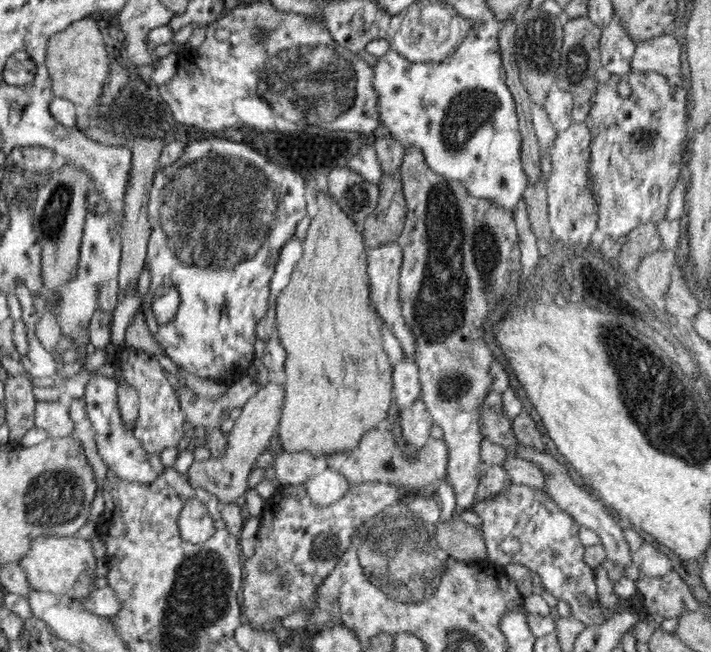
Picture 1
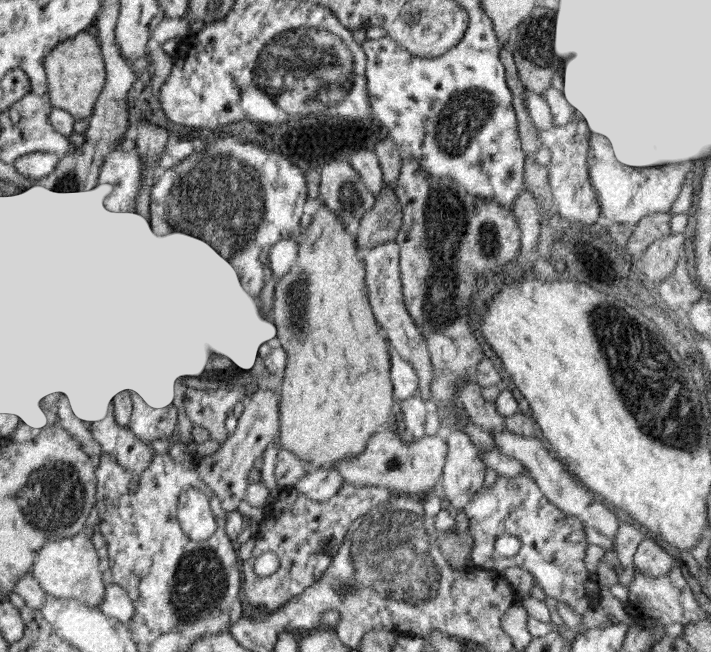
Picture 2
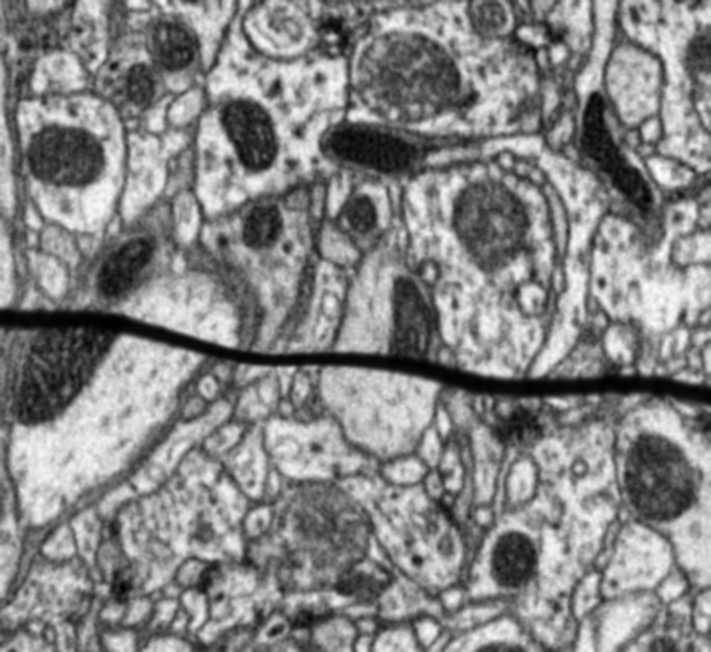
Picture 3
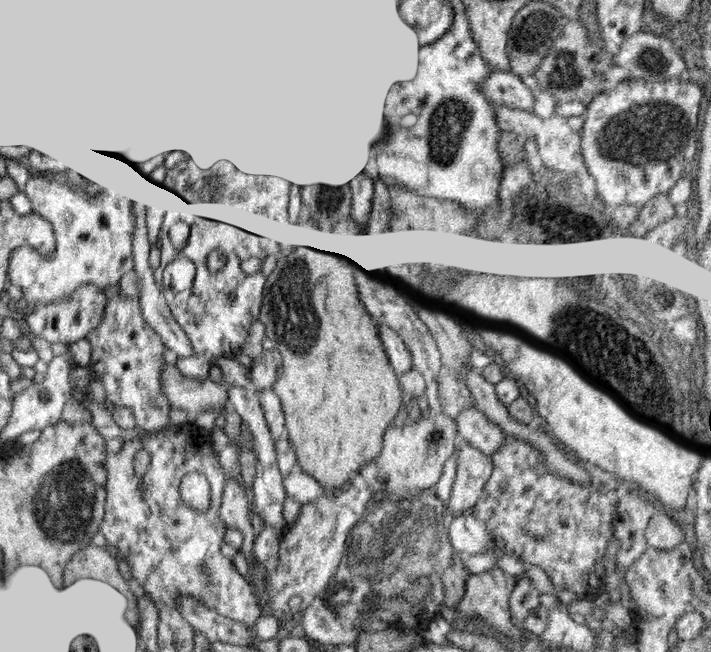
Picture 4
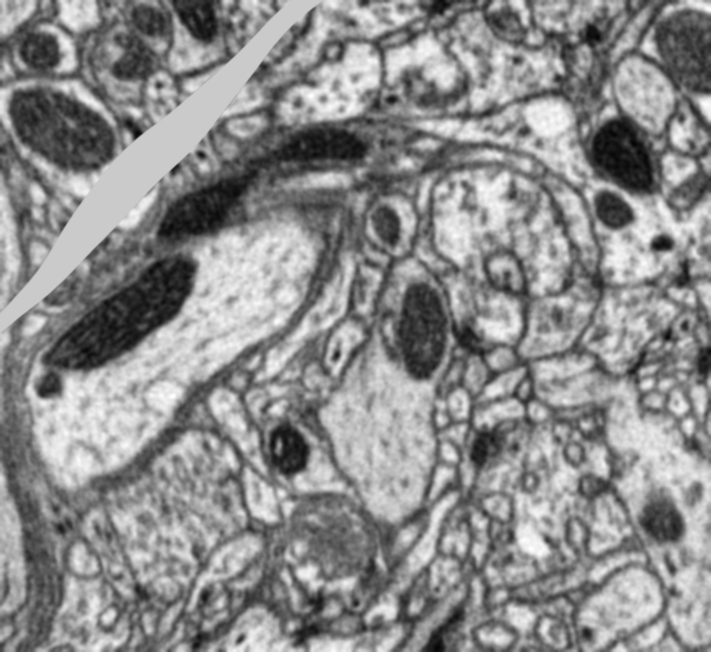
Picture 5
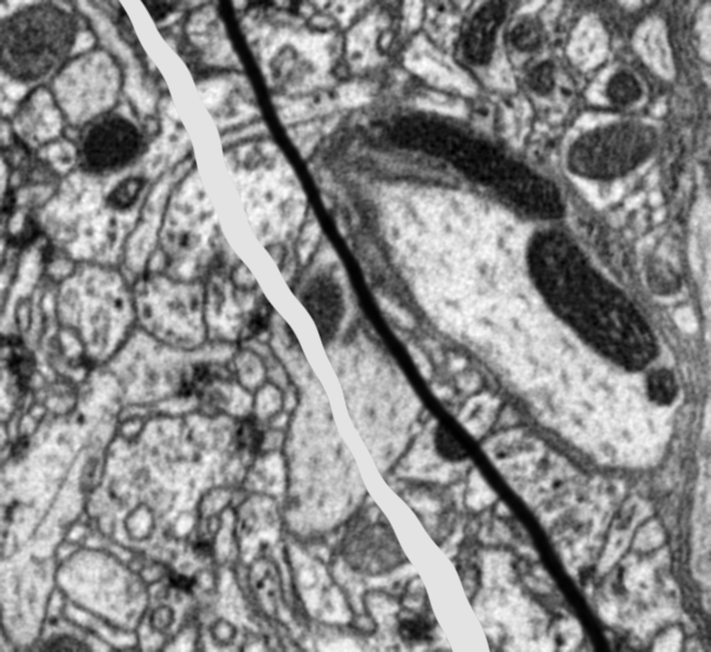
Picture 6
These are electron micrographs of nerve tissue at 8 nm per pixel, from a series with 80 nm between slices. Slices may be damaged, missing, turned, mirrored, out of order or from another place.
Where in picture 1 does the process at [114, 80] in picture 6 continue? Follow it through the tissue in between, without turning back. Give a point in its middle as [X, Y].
[79, 61]

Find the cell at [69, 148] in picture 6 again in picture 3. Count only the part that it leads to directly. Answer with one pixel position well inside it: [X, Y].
[667, 174]

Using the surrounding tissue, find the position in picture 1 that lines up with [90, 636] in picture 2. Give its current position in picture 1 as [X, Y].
[84, 635]

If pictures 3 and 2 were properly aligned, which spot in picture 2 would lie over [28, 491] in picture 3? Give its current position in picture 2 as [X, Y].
[683, 503]

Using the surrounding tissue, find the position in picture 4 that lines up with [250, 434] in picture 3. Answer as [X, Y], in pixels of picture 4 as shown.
[467, 439]

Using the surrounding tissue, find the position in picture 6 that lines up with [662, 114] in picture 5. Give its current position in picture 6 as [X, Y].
[67, 104]

